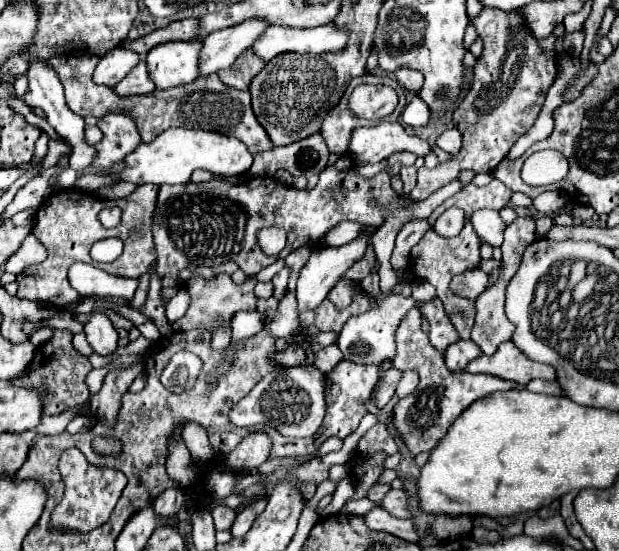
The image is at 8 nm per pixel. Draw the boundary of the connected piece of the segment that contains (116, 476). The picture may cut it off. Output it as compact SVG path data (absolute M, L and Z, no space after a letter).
M69 448L61 454L59 472L65 482L65 492L63 492L63 500L59 502L59 506L55 506L55 510L51 514L51 522L49 522L51 530L53 532L65 532L65 530L91 532L91 530L99 528L101 524L105 524L127 484L125 474L119 470L113 470L113 468L91 466L85 460L85 456L81 454L81 450L77 450L77 448Z

